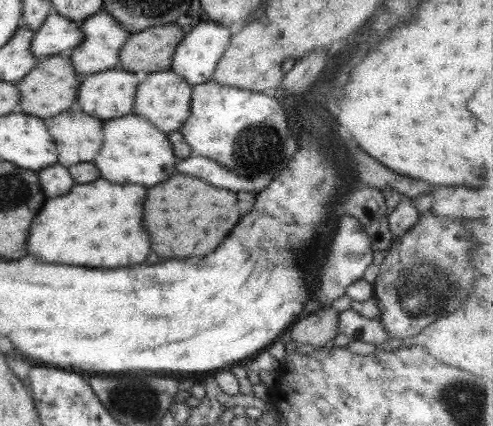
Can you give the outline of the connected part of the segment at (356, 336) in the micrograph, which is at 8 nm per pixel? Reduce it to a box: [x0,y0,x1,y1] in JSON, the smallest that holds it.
[337,308,388,346]

